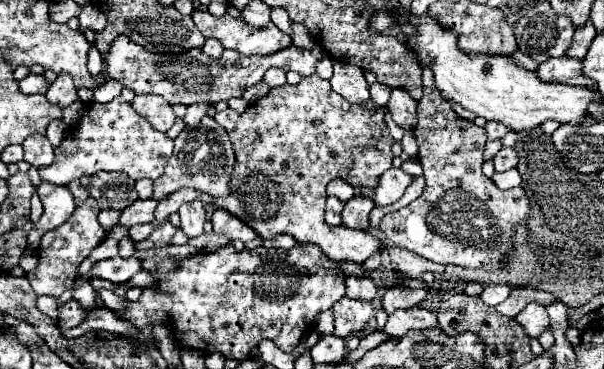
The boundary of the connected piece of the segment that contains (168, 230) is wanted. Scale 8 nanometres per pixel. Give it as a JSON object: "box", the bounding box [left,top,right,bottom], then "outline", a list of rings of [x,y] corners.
{"box":[138,222,176,250],"outline":[[[162,222],[160,226],[154,228],[154,232],[150,234],[150,238],[142,240],[138,244],[138,250],[148,250],[148,248],[164,248],[170,245],[171,239],[176,232],[176,228],[169,222]]]}

